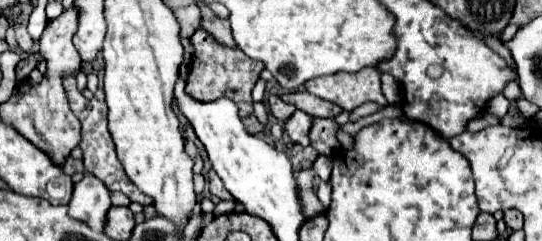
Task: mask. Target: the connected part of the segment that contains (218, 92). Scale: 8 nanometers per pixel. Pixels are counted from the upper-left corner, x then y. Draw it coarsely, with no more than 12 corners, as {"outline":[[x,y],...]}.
{"outline":[[203,28],[187,94],[211,102],[223,96],[239,108],[247,132],[263,126],[251,90],[263,64],[239,48],[223,48]]}

